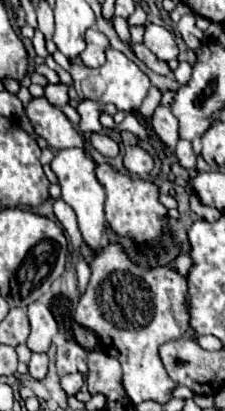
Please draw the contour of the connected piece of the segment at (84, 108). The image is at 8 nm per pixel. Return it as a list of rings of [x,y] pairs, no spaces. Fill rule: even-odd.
[[[81,101],[77,111],[81,113],[81,123],[79,123],[79,133],[89,135],[89,133],[99,133],[103,127],[99,125],[99,115],[105,111],[109,115],[117,113],[117,107],[111,103],[97,103],[97,101]]]

